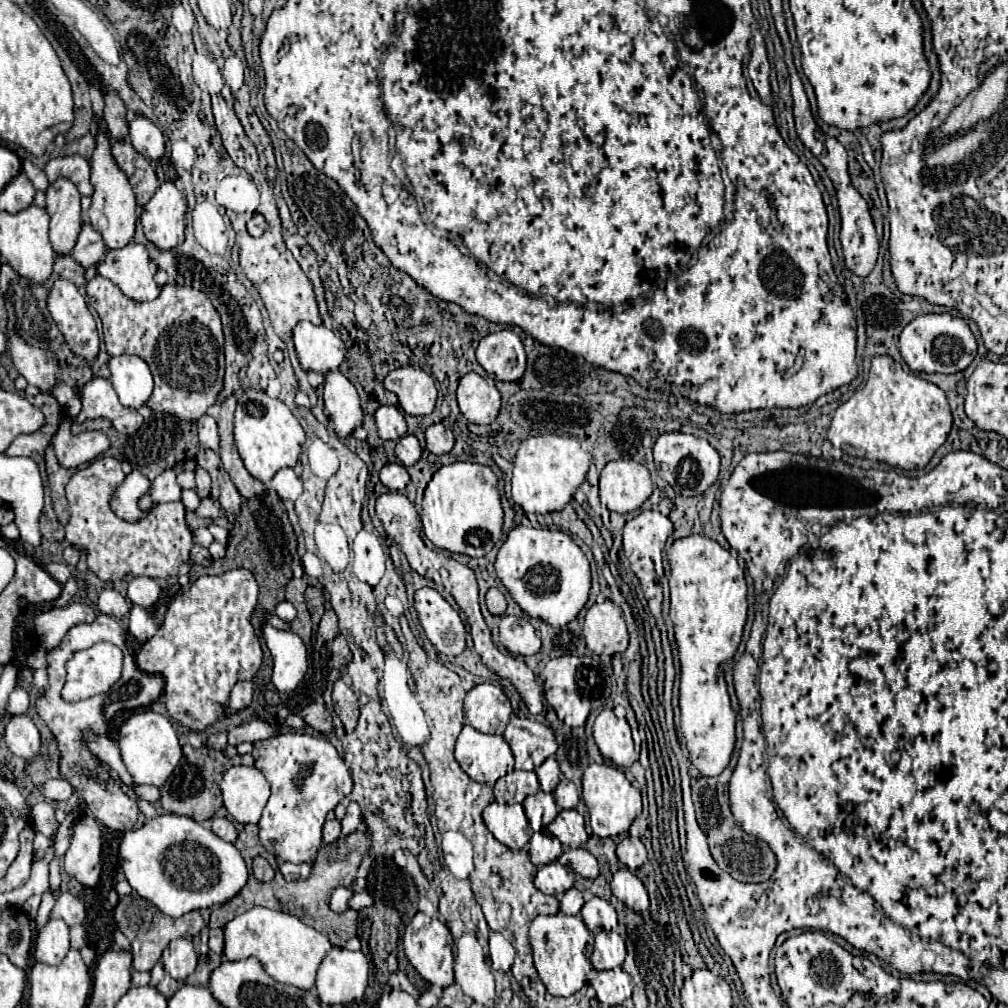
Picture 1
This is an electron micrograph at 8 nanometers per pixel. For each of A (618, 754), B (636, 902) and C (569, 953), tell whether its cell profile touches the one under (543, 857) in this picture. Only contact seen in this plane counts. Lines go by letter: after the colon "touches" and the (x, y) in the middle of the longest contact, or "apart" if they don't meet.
A: apart
B: apart
C: apart

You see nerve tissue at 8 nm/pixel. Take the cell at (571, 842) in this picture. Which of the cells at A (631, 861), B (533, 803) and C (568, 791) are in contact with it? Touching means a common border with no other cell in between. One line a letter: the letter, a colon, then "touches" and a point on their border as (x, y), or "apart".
A: apart
B: touches (552, 820)
C: touches (568, 808)

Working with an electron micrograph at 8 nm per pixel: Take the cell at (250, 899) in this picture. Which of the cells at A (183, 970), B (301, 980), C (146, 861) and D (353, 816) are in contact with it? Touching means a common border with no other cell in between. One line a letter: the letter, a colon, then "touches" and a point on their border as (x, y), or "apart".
A: apart
B: touches (283, 912)
C: touches (246, 880)
D: touches (352, 832)

